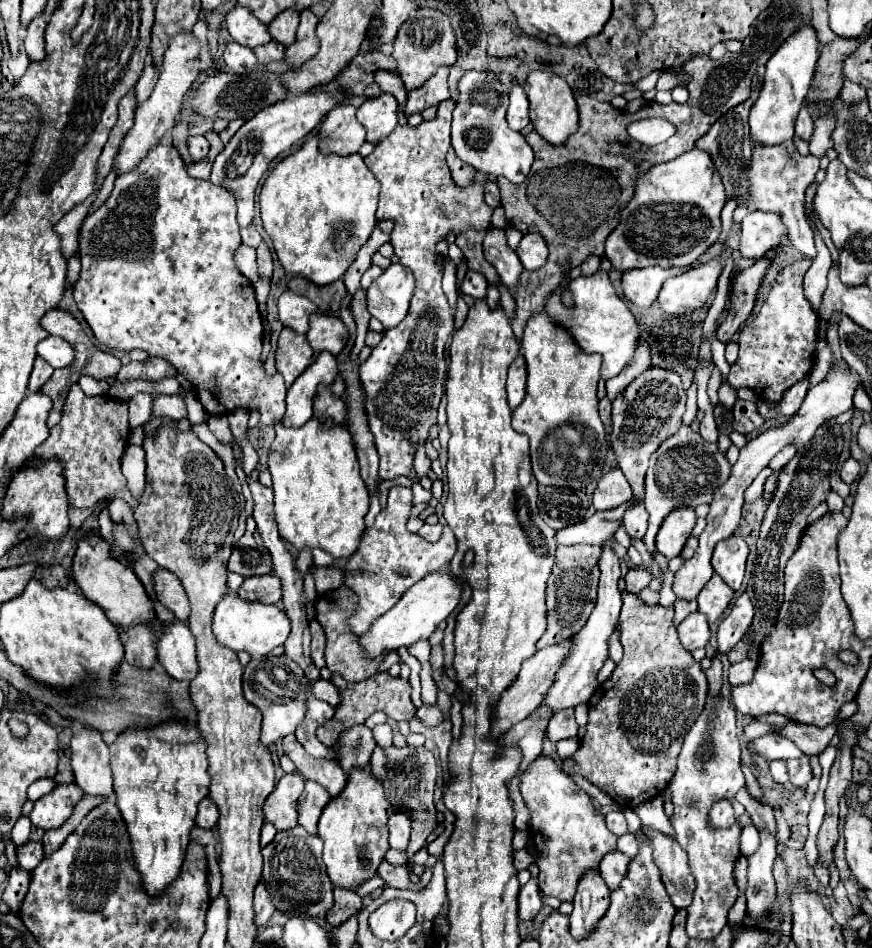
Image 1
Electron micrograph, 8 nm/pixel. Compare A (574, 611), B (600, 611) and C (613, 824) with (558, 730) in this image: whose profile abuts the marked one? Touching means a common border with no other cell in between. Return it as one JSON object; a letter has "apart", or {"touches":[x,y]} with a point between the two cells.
{"A":"apart","B":{"touches":[563,708]},"C":"apart"}

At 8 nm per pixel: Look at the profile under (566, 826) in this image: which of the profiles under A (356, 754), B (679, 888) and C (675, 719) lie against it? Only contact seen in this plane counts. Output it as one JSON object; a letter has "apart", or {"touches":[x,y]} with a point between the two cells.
{"A":"apart","B":"apart","C":{"touches":[563,771]}}

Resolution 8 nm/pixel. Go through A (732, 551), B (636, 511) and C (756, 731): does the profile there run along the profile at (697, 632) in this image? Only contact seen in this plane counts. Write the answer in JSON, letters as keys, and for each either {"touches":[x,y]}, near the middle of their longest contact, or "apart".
{"A":"apart","B":"apart","C":"apart"}

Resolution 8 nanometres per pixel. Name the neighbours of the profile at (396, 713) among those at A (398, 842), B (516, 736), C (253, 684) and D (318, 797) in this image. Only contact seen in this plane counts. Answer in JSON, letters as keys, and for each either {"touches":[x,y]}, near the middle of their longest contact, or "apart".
{"A":"apart","B":"apart","C":{"touches":[338,691]},"D":"apart"}

